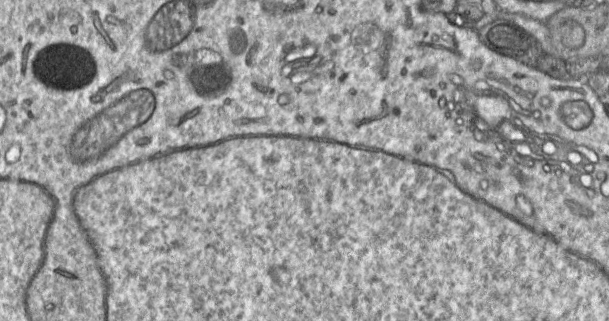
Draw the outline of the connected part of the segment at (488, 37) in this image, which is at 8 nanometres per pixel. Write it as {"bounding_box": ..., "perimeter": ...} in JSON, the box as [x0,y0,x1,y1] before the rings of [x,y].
{"bounding_box":[477,19,543,68],"perimeter":[[[495,19],[477,30],[480,40],[491,50],[536,68],[543,55],[538,41],[526,30],[505,19]]]}

